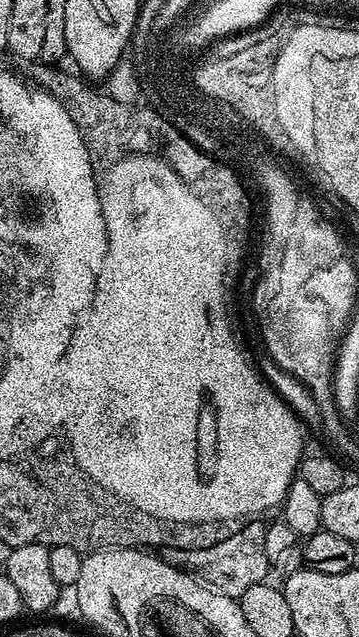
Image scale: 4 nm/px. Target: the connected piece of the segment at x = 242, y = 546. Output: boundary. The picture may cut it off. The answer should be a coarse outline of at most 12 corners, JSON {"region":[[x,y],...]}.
{"region":[[266,524],[222,542],[165,548],[163,559],[239,598],[270,576]]}

